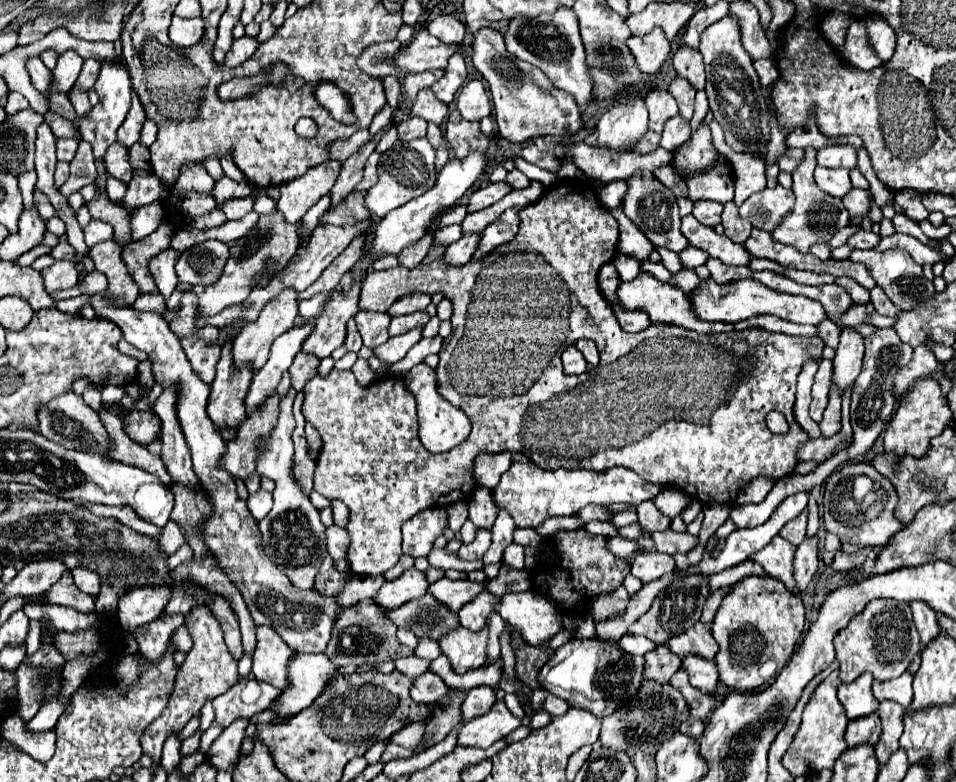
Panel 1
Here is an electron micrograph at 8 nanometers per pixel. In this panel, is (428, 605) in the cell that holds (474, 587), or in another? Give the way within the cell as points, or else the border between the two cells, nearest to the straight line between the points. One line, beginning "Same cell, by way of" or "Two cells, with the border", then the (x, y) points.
Two cells, with the border (427, 593), (429, 595), (435, 596), (436, 600), (439, 600), (442, 604), (446, 605), (446, 608), (449, 608), (452, 612), (457, 613)

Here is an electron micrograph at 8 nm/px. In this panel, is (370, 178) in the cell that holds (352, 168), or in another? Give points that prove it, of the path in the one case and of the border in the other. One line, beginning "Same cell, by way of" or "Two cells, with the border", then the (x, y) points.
Two cells, with the border (355, 191), (355, 187), (362, 181), (364, 166), (366, 165), (368, 158), (375, 151)

